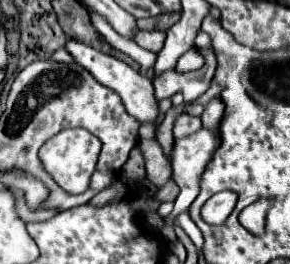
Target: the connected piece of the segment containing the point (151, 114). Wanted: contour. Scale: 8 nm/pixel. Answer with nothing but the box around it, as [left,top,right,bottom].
[67,39,161,127]

